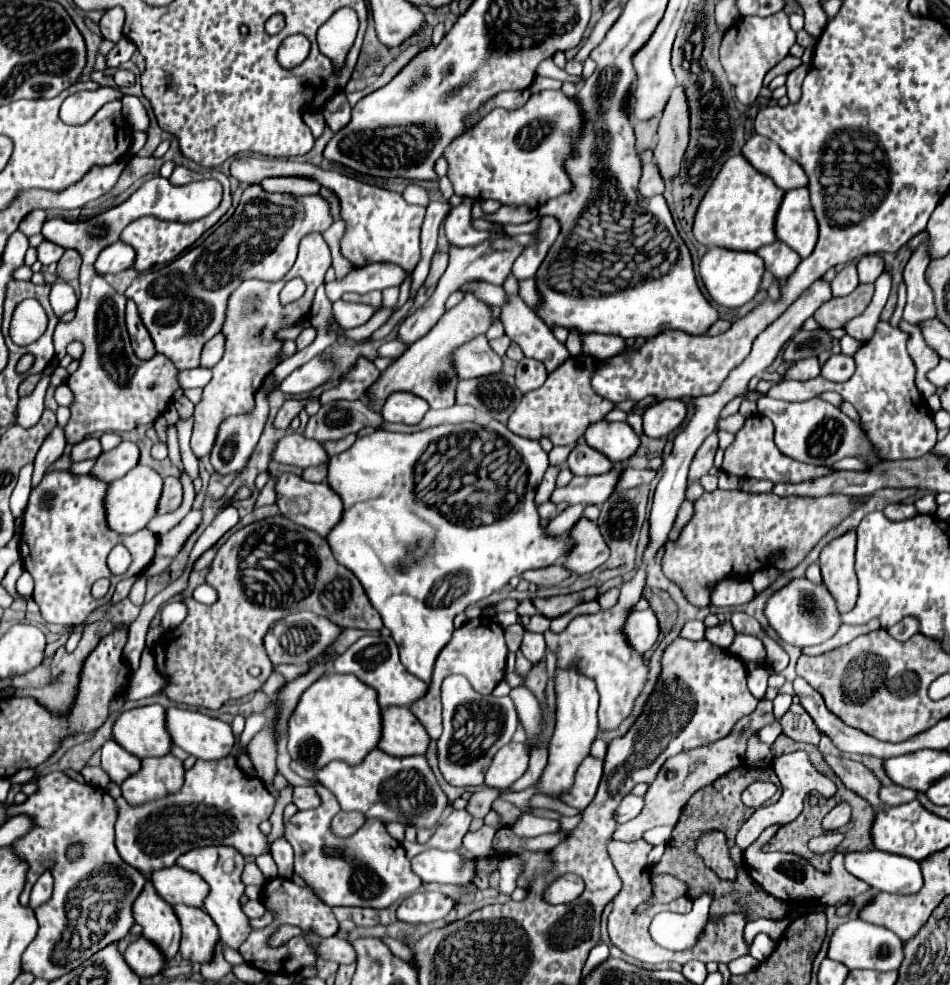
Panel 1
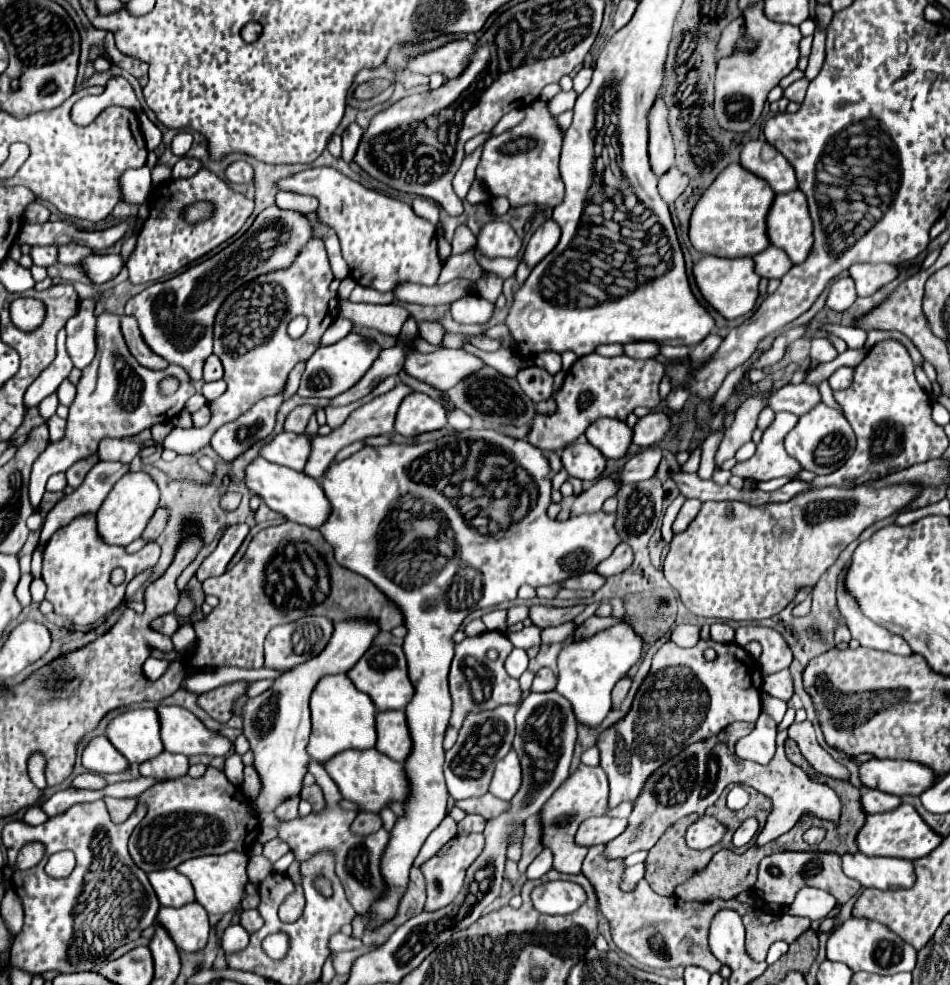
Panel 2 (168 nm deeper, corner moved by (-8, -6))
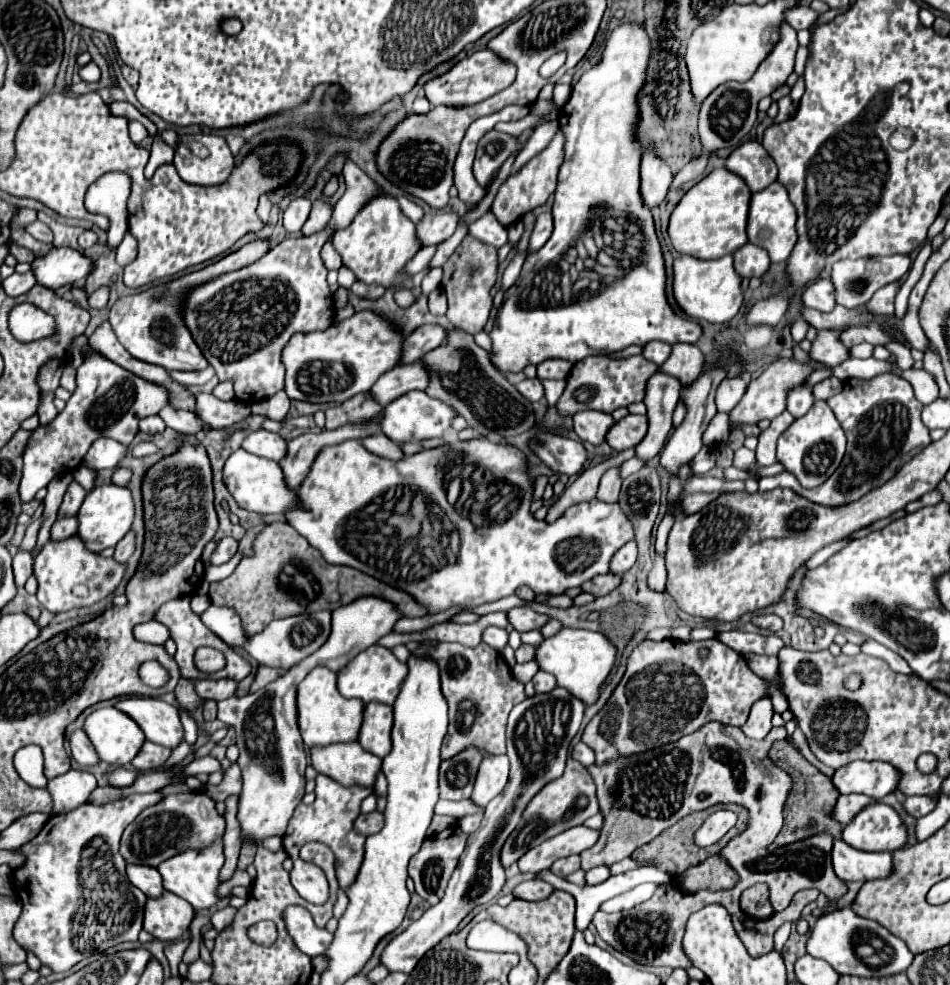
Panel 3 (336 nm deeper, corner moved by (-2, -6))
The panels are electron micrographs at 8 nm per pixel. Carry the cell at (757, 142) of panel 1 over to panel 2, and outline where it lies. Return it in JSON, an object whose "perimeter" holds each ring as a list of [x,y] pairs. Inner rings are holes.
{"perimeter":[[[762,139],[748,141],[740,153],[740,163],[744,169],[766,179],[776,193],[788,193],[798,189],[798,179],[788,163],[772,145]]]}

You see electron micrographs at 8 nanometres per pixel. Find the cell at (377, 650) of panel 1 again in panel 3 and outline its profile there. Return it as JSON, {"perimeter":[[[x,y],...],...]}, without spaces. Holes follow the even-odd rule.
{"perimeter":[[[372,645],[372,647],[364,649],[362,653],[358,653],[354,659],[350,659],[348,665],[338,671],[338,691],[344,697],[356,697],[364,703],[378,701],[384,705],[394,705],[394,701],[400,693],[400,685],[406,679],[406,675],[408,675],[408,667],[404,663],[400,663],[392,655],[390,649]]]}

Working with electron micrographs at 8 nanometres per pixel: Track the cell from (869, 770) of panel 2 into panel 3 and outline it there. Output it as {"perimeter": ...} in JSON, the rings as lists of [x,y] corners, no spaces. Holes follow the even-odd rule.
{"perimeter":[[[852,761],[832,775],[838,793],[862,793],[876,801],[892,793],[898,785],[898,771],[890,763]]]}

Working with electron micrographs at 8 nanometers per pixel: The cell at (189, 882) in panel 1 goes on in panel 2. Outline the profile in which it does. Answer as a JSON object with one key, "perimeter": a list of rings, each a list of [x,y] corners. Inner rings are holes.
{"perimeter":[[[176,869],[168,871],[156,871],[148,875],[160,905],[166,907],[182,907],[190,901],[194,901],[194,889],[186,875],[180,875]]]}

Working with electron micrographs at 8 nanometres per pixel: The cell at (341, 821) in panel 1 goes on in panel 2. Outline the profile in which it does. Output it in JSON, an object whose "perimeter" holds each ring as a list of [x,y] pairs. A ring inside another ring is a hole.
{"perimeter":[[[358,813],[354,823],[350,825],[350,831],[354,835],[370,835],[376,833],[382,827],[382,819],[376,813]]]}

